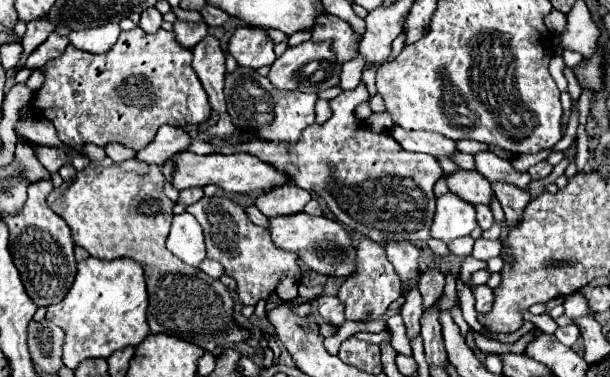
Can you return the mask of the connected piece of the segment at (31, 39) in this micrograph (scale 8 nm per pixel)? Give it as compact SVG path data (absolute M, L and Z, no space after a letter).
M34 20L34 22L28 22L28 30L26 30L26 36L20 40L22 42L22 48L24 48L24 54L16 66L16 70L20 70L20 66L24 66L26 58L32 54L34 48L38 48L50 32L54 32L54 24L48 22L48 20Z

